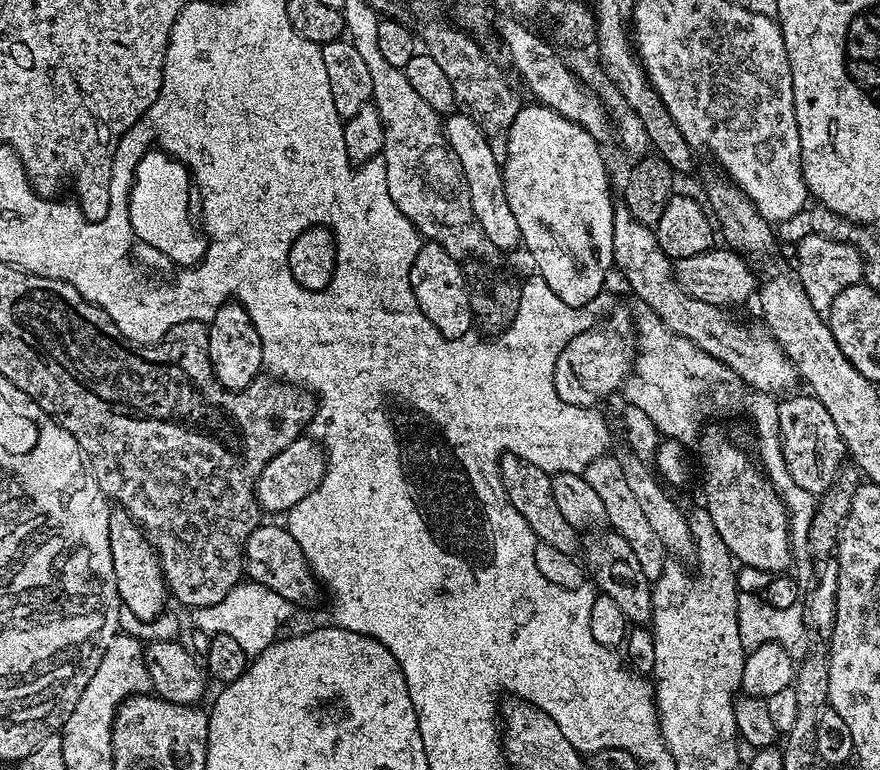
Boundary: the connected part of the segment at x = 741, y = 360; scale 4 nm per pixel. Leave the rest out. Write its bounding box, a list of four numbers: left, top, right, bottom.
[614,206,798,394]

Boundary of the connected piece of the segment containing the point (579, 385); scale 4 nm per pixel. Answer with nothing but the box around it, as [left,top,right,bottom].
[554,311,634,407]

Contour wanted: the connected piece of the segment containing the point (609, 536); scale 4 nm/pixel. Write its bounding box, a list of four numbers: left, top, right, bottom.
[582,530,653,626]

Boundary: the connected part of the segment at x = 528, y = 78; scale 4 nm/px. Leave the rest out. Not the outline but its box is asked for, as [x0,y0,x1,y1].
[500,18,610,142]

